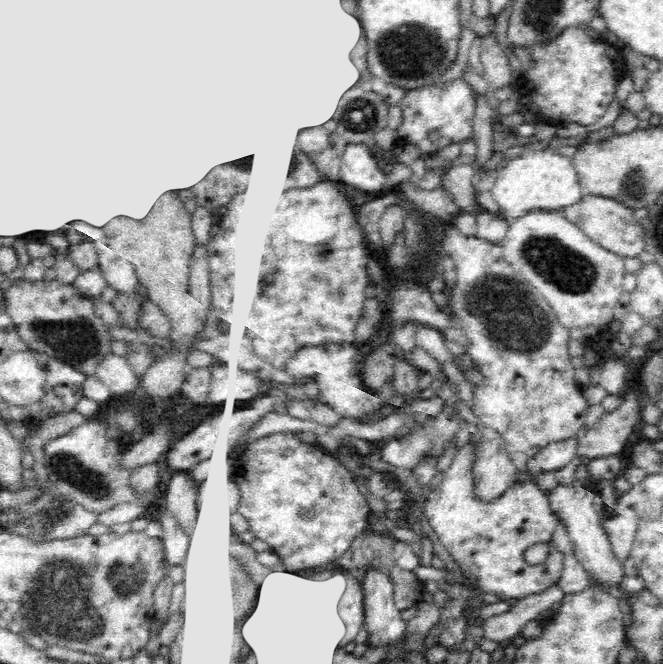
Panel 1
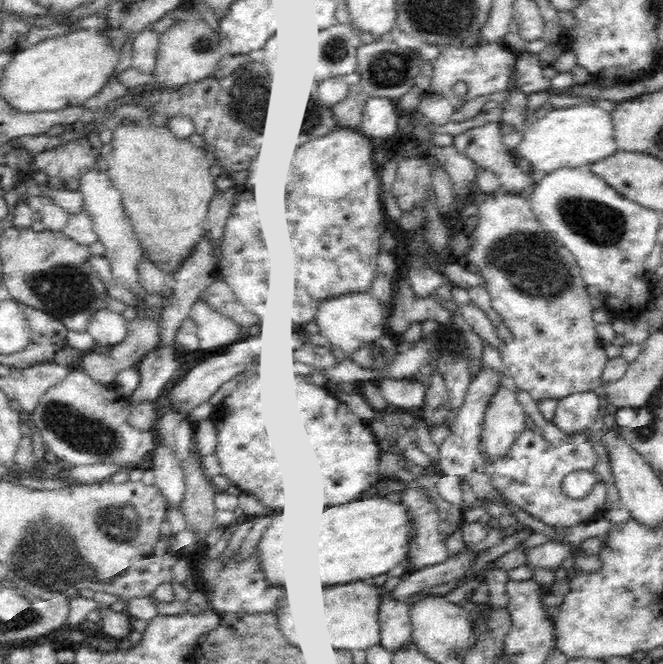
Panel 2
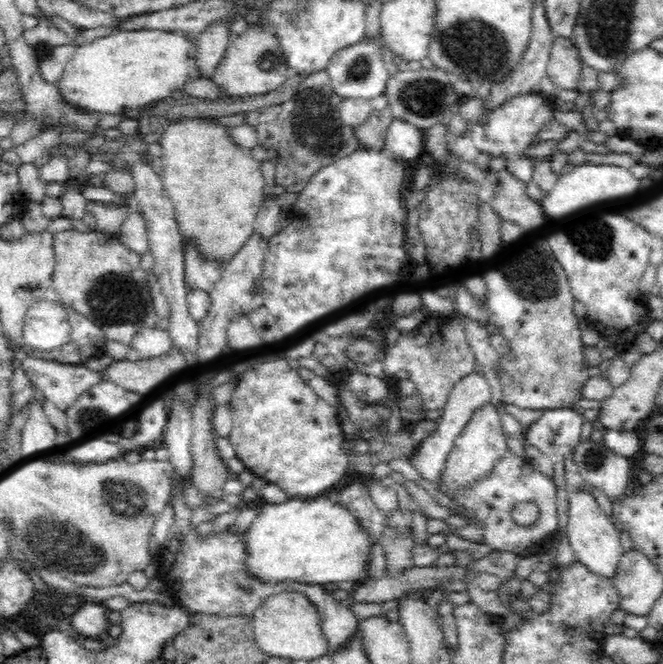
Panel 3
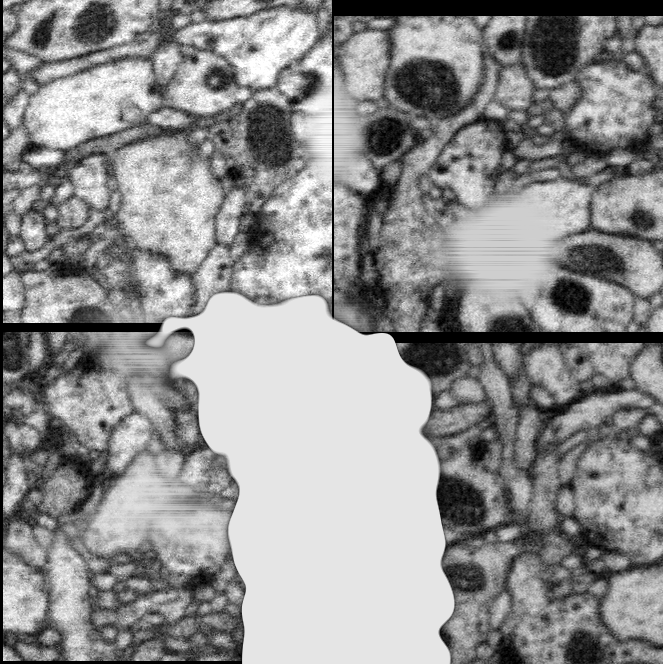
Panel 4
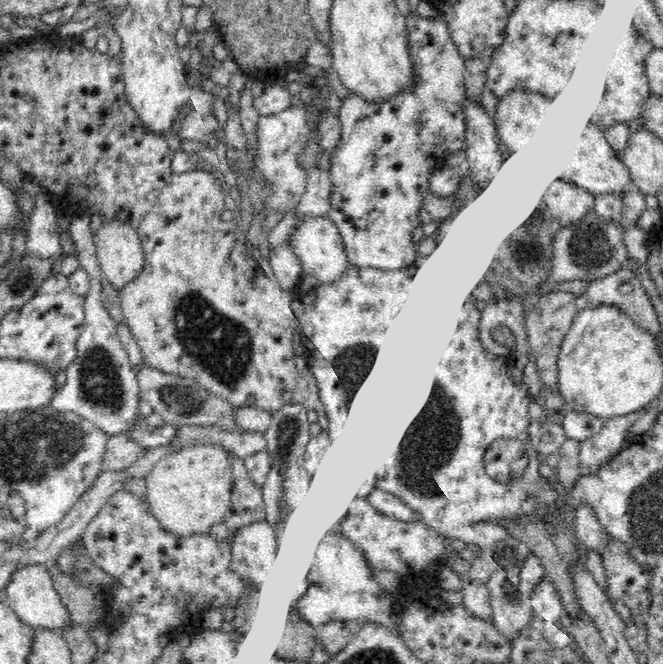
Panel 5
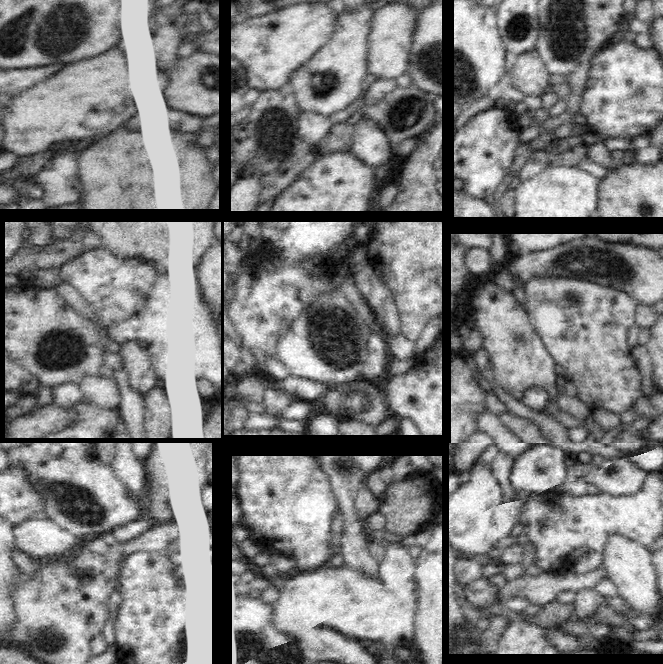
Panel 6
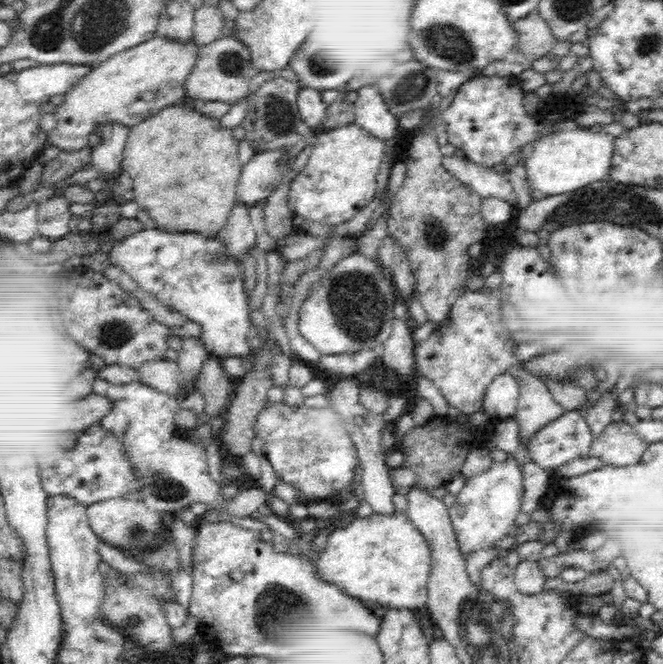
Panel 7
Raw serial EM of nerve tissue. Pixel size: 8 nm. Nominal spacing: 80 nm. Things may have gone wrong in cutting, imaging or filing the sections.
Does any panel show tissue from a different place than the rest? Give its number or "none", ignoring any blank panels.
5

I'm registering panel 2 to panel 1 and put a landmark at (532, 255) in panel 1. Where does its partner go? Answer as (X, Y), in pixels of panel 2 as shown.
(560, 207)

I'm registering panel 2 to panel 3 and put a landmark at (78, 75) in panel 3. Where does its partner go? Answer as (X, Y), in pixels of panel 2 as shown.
(23, 81)

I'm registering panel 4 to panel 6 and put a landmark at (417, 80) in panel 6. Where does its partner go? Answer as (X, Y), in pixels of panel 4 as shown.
(401, 104)

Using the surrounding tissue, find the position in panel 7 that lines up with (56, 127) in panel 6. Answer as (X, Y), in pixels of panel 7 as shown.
(101, 117)

